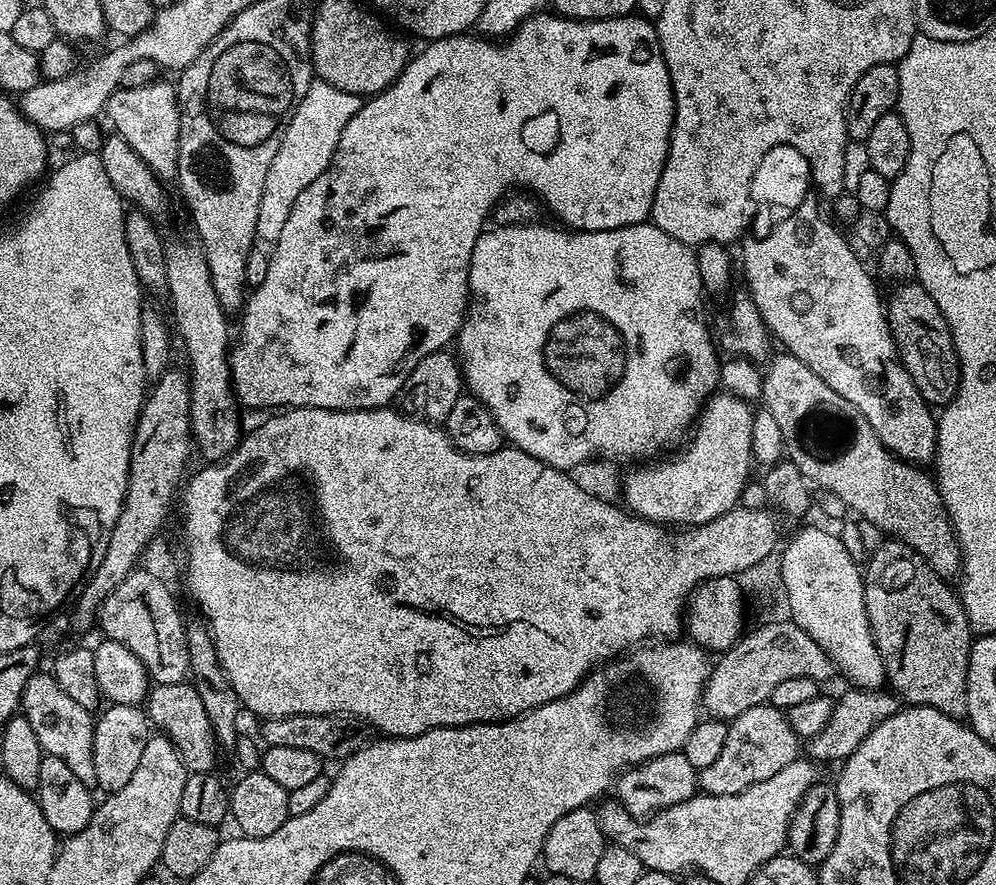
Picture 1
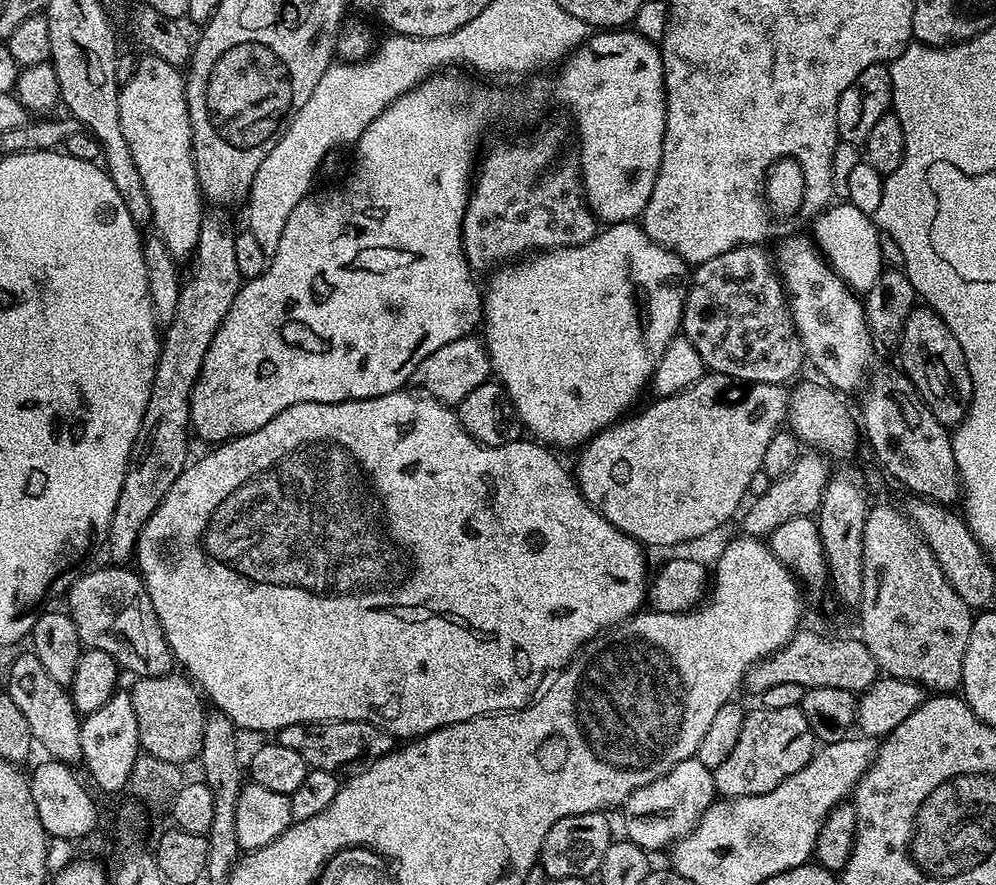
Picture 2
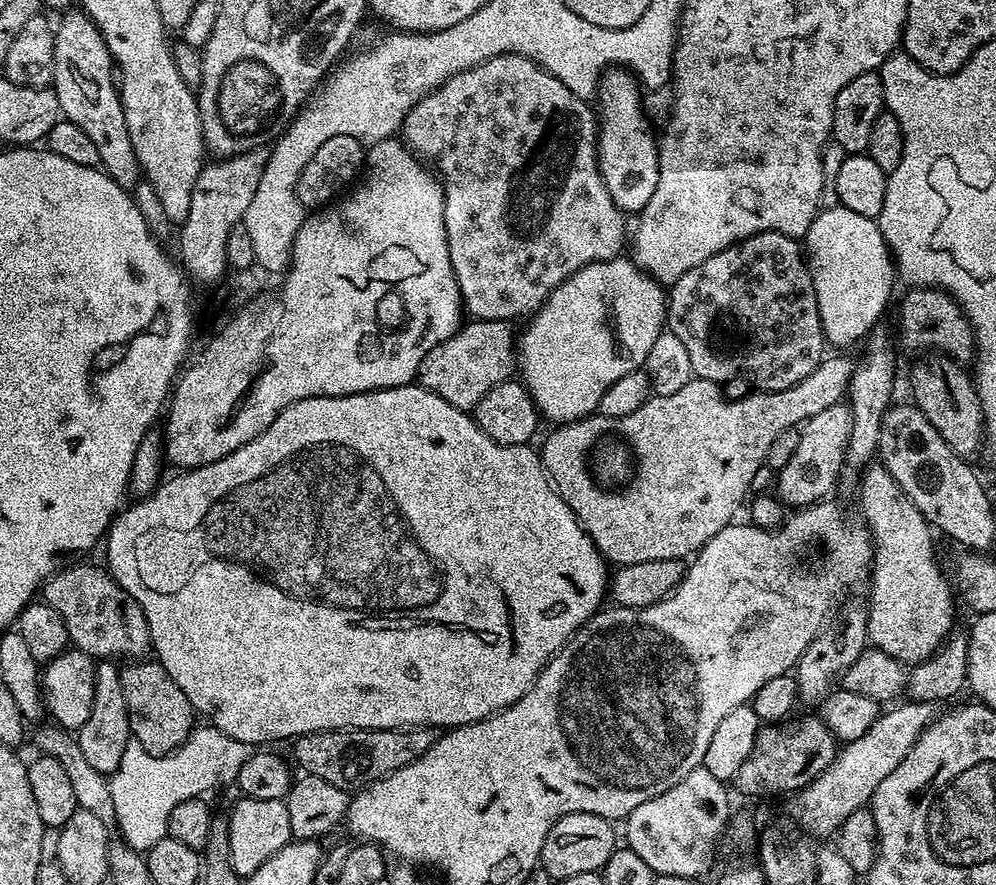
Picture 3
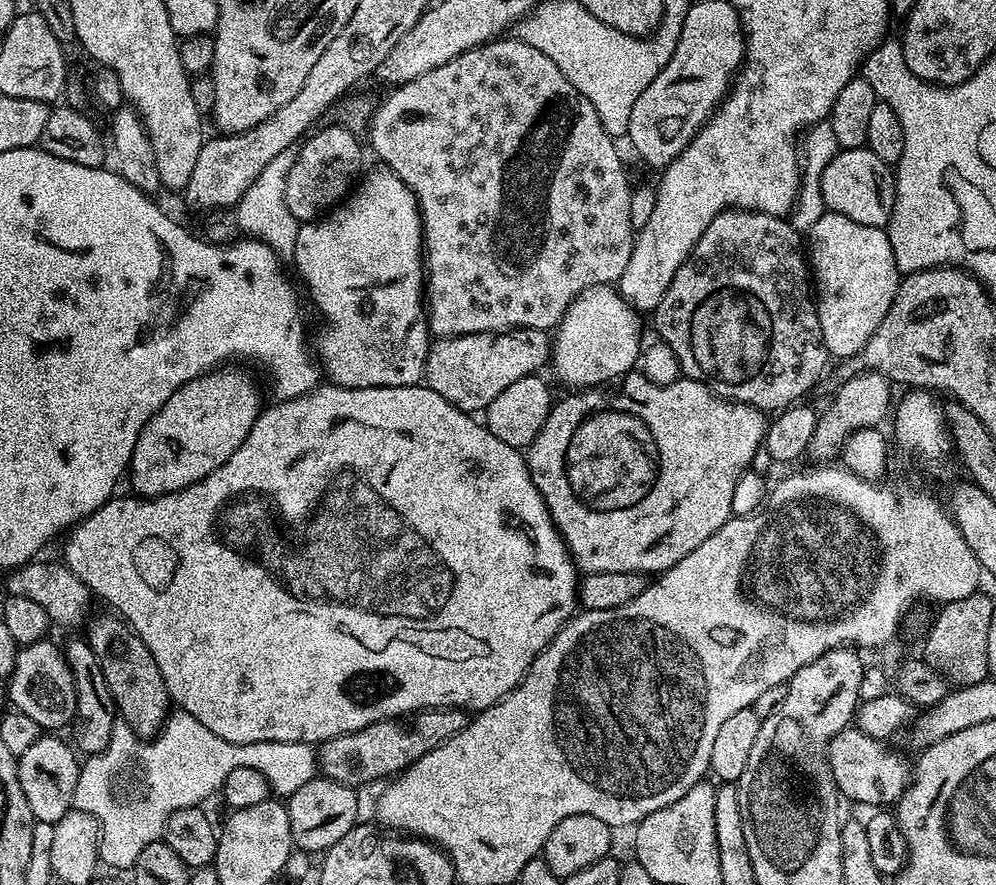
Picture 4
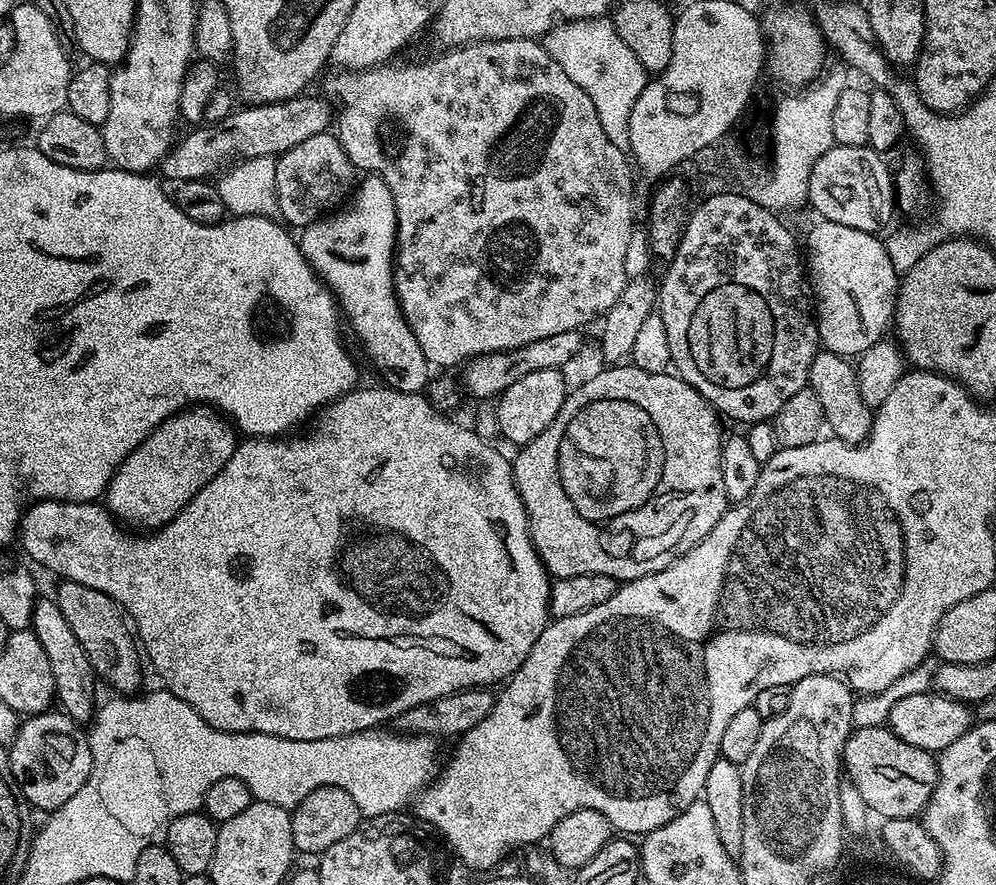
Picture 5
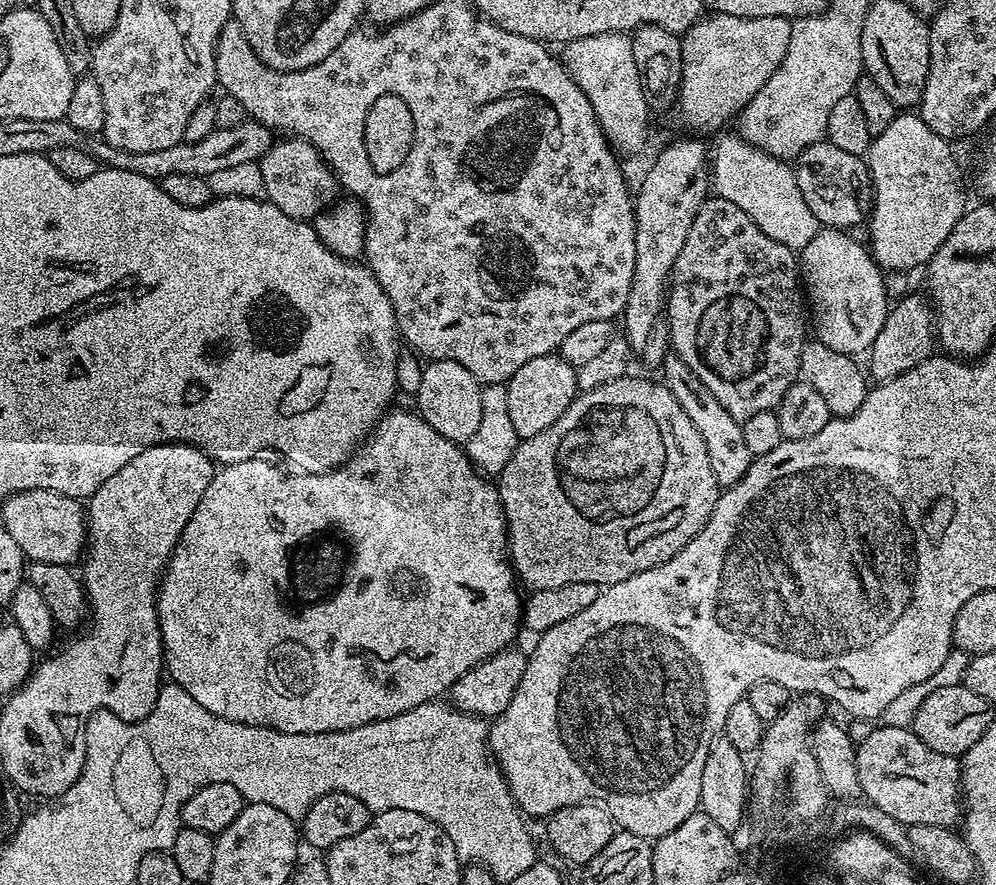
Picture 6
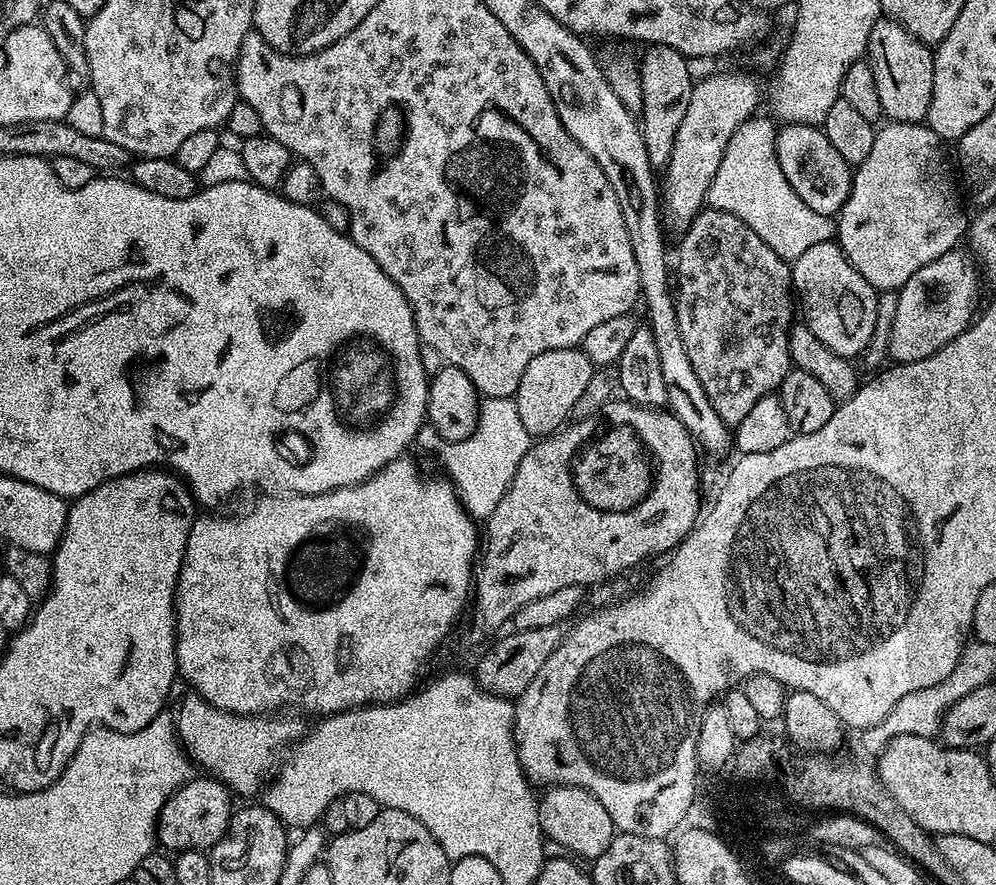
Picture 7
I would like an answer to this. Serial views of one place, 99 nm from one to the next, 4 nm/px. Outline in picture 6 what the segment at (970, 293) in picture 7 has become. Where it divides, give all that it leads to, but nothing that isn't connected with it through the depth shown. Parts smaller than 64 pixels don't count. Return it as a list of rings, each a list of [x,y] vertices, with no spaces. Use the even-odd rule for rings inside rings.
[[[904,296],[895,301],[889,311],[886,322],[882,322],[882,330],[878,330],[878,338],[874,338],[867,353],[867,371],[876,382],[893,380],[918,366],[934,352],[934,312],[929,301],[920,296]],[[933,344],[933,348],[932,348]],[[872,371],[872,372],[871,372]]]

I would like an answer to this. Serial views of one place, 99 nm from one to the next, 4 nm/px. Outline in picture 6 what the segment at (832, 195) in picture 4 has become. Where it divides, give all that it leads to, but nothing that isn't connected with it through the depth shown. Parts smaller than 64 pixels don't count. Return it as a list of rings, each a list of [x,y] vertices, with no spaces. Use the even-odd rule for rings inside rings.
[[[827,138],[814,146],[806,146],[794,161],[796,181],[806,198],[806,206],[814,210],[814,218],[826,228],[852,230],[855,224],[869,219],[872,210],[872,174],[865,157],[838,150]]]

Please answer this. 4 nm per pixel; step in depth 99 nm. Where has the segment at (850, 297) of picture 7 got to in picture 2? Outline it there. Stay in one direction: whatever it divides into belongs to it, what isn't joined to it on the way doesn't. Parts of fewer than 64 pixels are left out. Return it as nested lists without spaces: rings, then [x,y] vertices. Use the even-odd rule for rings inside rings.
[[[836,202],[819,213],[814,223],[816,225],[810,229],[810,235],[828,265],[846,281],[853,292],[867,294],[870,286],[878,282],[882,271],[882,263],[880,264],[882,236],[873,217],[869,213],[858,210],[853,204]]]

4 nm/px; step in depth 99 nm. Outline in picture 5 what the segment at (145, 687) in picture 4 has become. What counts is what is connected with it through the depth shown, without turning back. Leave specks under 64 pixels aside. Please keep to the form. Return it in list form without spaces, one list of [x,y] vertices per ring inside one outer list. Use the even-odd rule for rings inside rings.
[[[60,580],[57,585],[54,593],[56,605],[62,610],[66,622],[70,622],[70,630],[74,630],[78,642],[82,642],[97,677],[116,691],[113,693],[139,693],[140,683],[144,680],[144,668],[140,665],[142,652],[121,605],[102,590],[82,586],[73,580]]]

